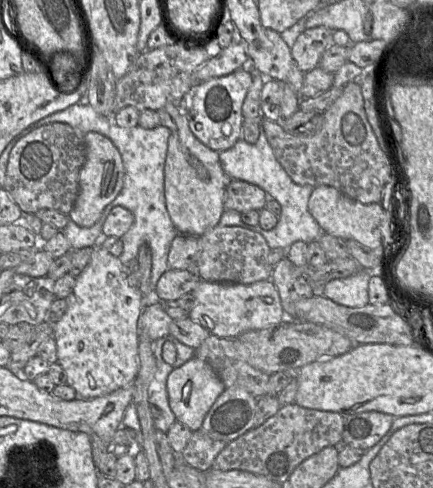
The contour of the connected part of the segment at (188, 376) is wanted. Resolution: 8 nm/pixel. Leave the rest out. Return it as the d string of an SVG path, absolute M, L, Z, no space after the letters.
M196 356L173 369L167 379L169 406L176 420L185 424L193 432L201 429L207 412L225 389L222 380L212 367Z

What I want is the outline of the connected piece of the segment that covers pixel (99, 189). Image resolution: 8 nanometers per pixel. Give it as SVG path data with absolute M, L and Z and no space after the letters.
M89 132L85 134L84 140L86 145L86 161L79 175L79 193L68 216L78 226L88 228L100 219L104 208L122 190L125 168L120 152L110 139L99 133Z

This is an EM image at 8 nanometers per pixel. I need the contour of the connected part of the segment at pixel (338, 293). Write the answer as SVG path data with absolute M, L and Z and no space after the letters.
M369 270L327 282L322 294L333 302L346 307L363 307L369 304L368 286L372 276Z

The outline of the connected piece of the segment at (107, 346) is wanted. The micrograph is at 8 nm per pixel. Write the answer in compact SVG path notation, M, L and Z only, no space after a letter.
M101 240L93 246L89 264L65 299L67 311L55 323L53 337L57 363L64 369L66 384L76 391L77 398L107 395L133 383L139 371L138 320L144 297L129 284L128 267L102 247Z

